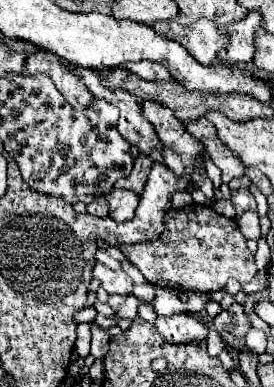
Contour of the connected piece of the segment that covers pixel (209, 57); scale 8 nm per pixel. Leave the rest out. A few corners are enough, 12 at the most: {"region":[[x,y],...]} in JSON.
{"region":[[152,22],[160,36],[182,44],[196,62],[210,66],[228,44],[216,22],[192,26]]}

